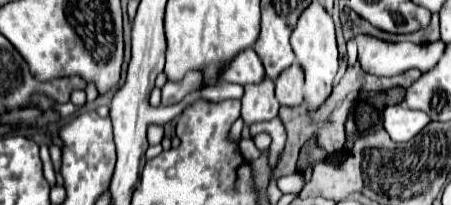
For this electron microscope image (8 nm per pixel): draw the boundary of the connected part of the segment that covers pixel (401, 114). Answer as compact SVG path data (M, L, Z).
M402 104L388 106L384 110L384 130L394 142L408 142L430 122L428 114L406 108Z

